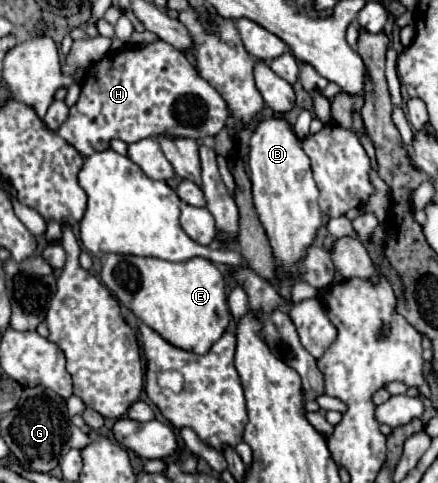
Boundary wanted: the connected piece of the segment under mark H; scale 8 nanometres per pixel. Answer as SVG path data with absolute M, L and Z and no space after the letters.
M155 40L139 48L125 46L121 52L107 52L105 56L101 56L85 72L81 96L77 104L69 108L69 116L61 124L57 134L71 146L75 146L83 158L87 158L93 152L107 150L113 138L119 138L125 144L133 144L143 138L157 138L161 134L169 138L203 140L207 136L215 136L227 124L227 120L227 104L223 104L223 98L219 96L219 92L215 92L215 88L211 88L211 84L195 76L195 68L191 68L191 62L185 58L185 54L163 40Z

